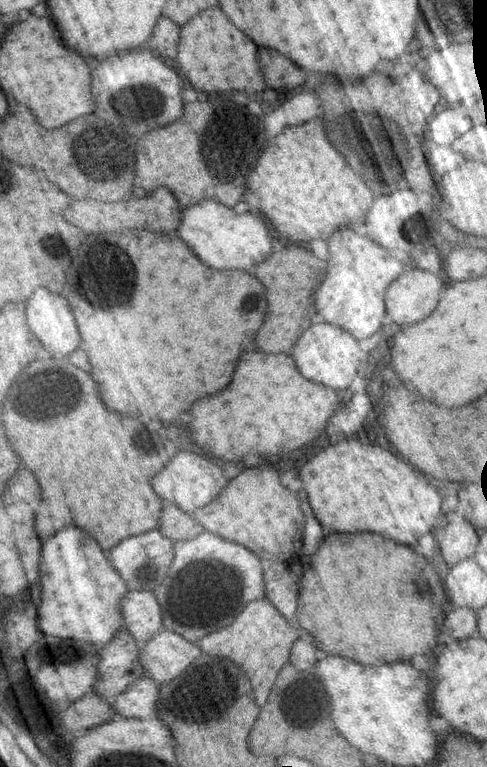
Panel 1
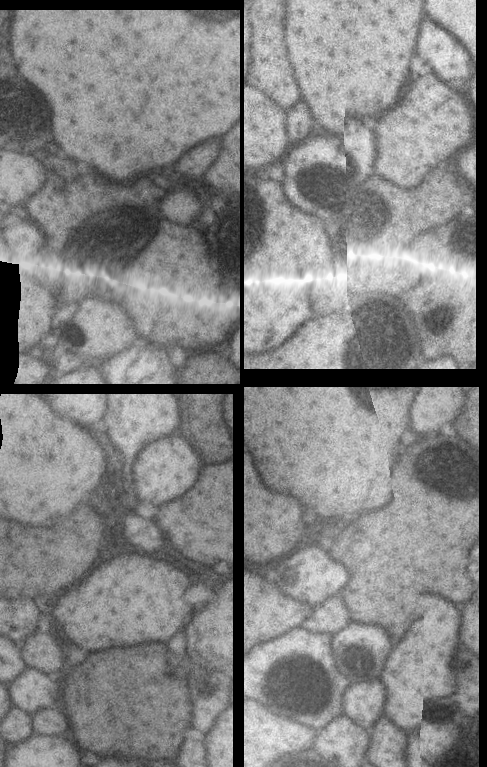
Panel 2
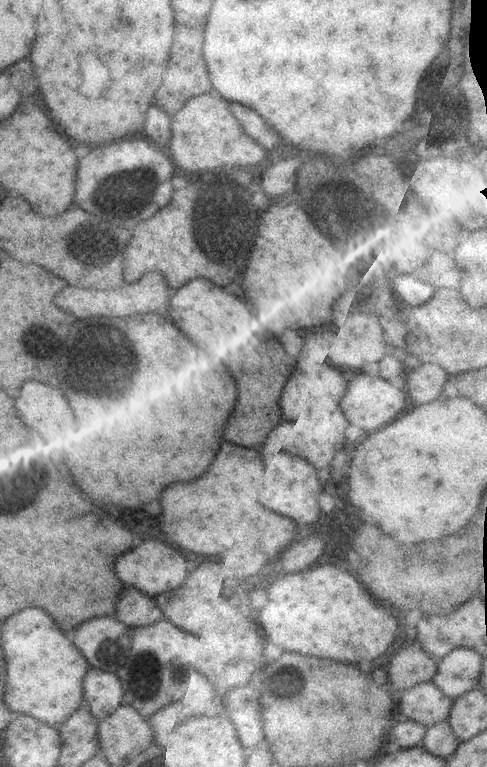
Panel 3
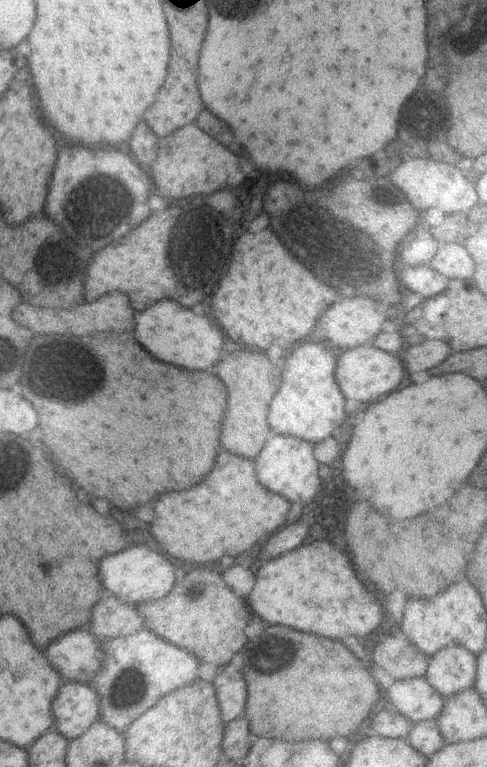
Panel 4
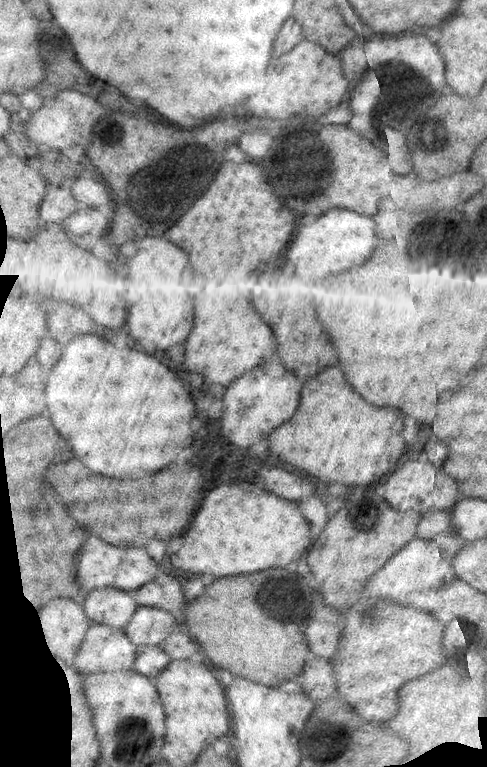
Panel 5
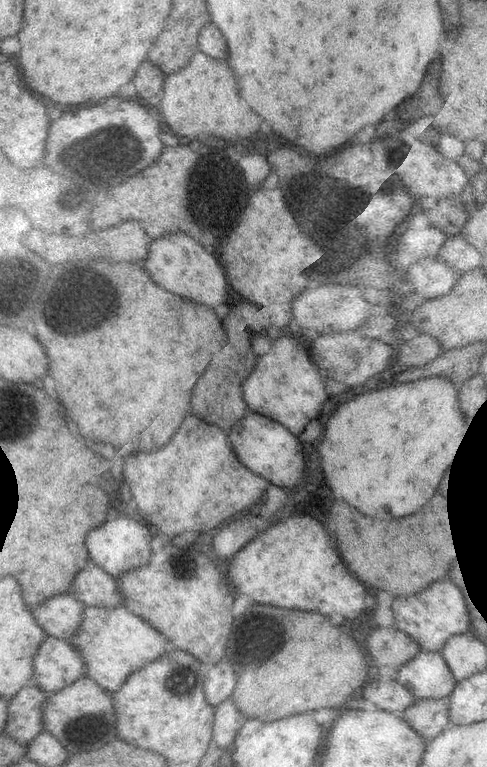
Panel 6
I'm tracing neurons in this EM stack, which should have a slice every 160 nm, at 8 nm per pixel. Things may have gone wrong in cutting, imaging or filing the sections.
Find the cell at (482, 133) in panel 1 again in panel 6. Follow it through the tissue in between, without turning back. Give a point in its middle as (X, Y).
(456, 254)

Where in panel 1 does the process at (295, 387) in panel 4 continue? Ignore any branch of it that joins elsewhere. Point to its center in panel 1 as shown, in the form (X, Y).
(350, 296)

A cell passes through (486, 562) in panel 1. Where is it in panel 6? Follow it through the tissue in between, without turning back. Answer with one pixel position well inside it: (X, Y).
(464, 655)

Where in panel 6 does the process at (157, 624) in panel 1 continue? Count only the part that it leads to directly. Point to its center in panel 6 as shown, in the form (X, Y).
(55, 665)

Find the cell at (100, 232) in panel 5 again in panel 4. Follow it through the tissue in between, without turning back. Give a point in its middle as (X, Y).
(419, 279)

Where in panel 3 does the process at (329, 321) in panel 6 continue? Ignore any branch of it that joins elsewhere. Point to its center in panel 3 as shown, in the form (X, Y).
(352, 341)

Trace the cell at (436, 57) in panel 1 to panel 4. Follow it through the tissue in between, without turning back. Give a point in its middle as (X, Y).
(426, 184)

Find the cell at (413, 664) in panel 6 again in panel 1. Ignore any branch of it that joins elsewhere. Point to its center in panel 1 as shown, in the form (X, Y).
(467, 585)

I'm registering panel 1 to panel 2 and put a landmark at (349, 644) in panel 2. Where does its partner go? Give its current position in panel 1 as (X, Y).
(144, 556)

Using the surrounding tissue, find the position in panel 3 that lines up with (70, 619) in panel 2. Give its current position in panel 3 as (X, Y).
(394, 628)

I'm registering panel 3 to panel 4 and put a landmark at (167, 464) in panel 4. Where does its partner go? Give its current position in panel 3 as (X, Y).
(159, 459)

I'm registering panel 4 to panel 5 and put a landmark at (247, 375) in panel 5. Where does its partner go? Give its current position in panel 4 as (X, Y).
(287, 447)

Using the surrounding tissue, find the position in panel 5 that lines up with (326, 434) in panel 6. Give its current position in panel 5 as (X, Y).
(205, 394)

